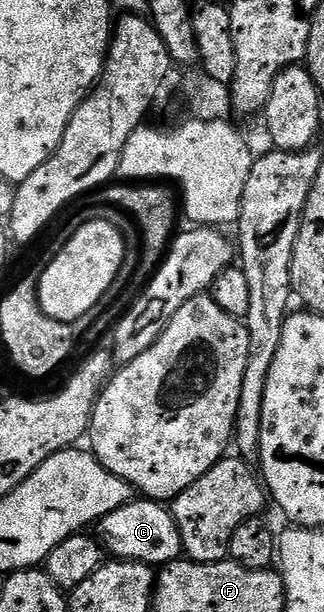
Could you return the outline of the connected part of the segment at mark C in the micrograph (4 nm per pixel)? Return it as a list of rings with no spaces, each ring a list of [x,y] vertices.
[[[133,500],[110,512],[94,527],[95,537],[113,559],[141,562],[153,568],[175,562],[182,554],[182,538],[171,509],[165,503]]]

